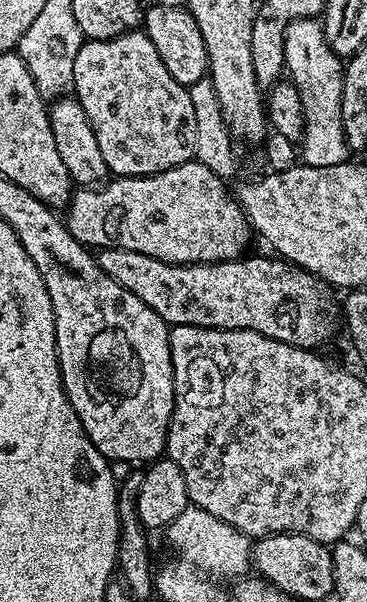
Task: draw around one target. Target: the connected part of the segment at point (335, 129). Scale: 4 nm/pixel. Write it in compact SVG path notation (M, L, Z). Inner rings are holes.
M295 18L286 25L284 34L284 62L286 71L292 84L296 84L301 94L301 106L303 107L303 147L302 163L309 168L321 166L337 166L348 159L345 130L341 122L341 94L344 74L344 61L327 44L320 21L315 18Z

